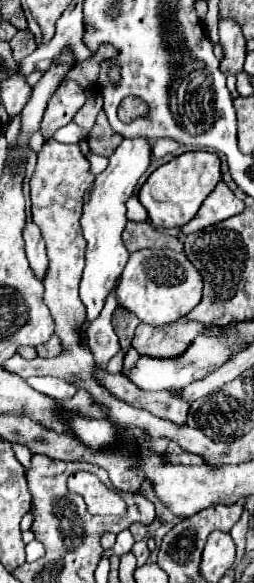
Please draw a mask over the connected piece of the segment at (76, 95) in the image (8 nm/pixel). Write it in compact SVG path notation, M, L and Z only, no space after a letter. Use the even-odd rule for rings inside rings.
M64 82L58 86L58 90L48 100L48 106L44 110L44 118L40 122L40 132L44 136L44 142L50 142L54 132L68 122L72 122L78 108L84 104L84 88L78 86L78 82Z

